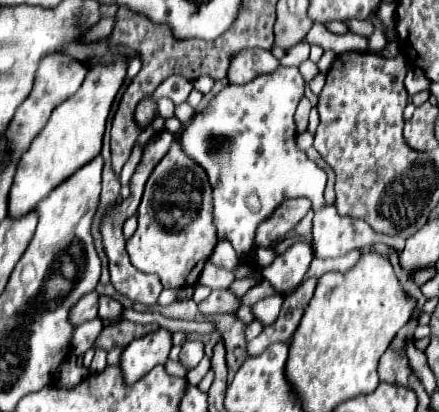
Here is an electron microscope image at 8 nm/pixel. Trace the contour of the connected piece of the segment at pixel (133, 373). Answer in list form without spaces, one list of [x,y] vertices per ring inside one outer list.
[[[158,329],[140,339],[134,339],[122,353],[120,365],[126,383],[136,383],[156,365],[164,365],[172,349],[172,333]]]

